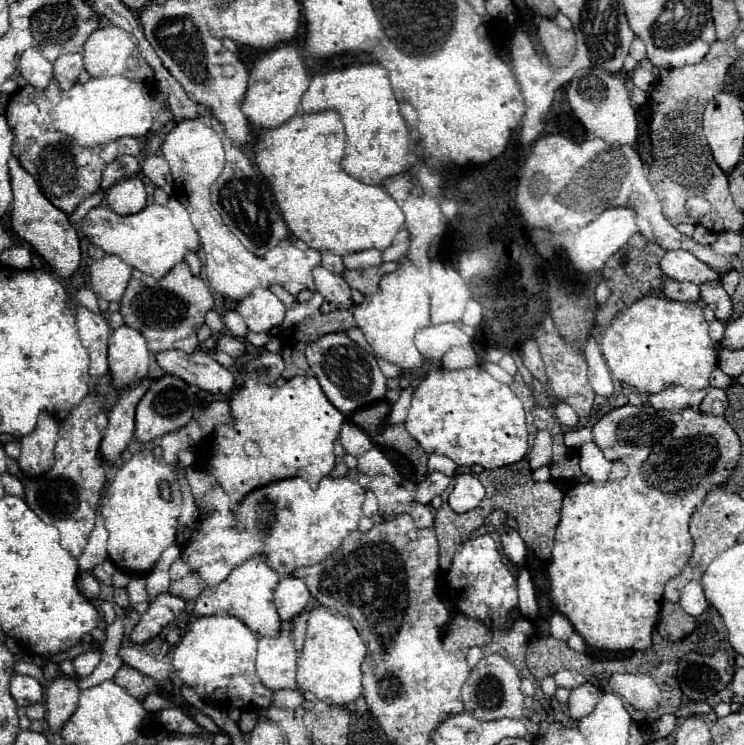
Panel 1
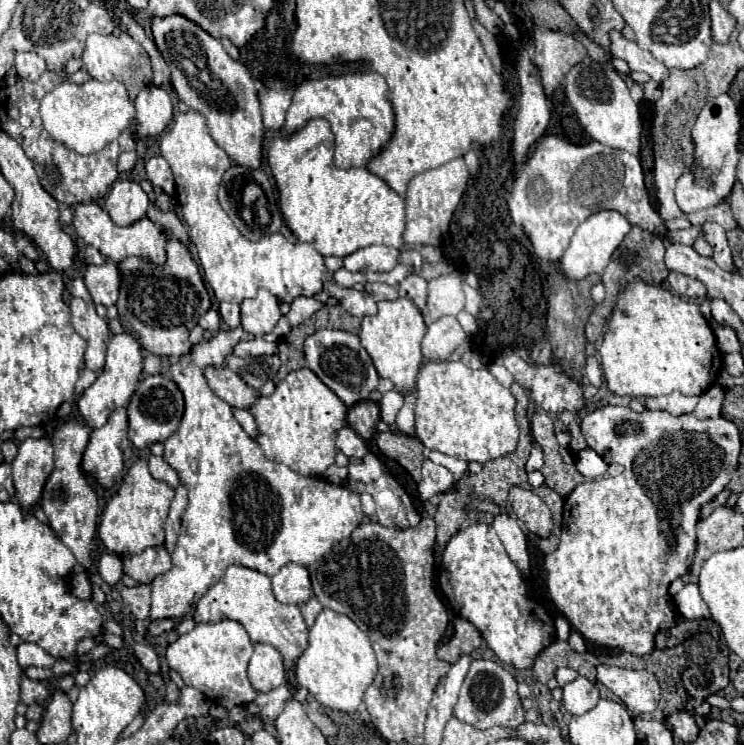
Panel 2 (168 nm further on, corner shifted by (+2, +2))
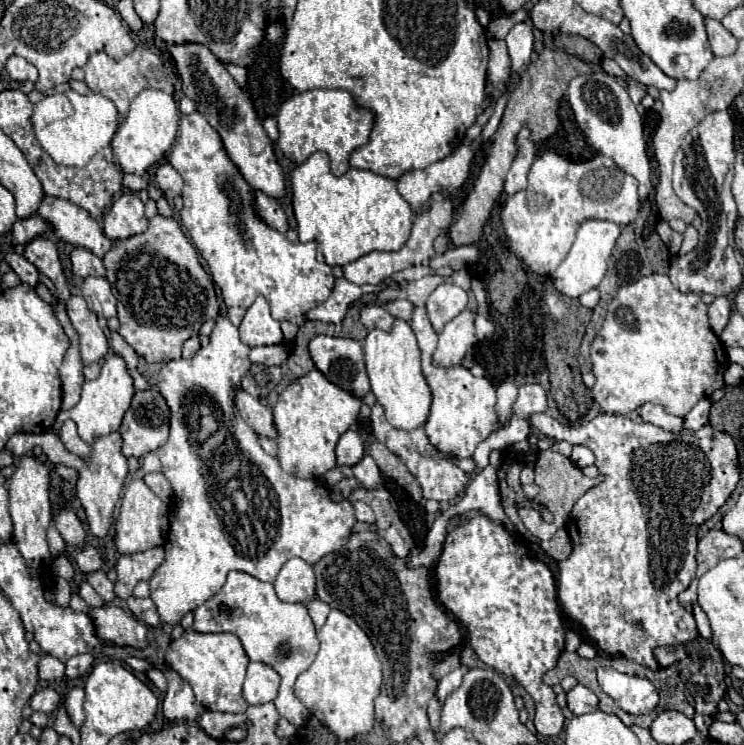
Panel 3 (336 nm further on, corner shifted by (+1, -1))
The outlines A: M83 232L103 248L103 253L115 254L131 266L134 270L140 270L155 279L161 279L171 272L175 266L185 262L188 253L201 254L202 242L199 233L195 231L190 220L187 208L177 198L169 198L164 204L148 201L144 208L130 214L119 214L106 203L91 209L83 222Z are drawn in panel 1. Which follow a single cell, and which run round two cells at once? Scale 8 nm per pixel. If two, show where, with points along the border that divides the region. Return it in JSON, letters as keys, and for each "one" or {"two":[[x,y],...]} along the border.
{"A":"one"}

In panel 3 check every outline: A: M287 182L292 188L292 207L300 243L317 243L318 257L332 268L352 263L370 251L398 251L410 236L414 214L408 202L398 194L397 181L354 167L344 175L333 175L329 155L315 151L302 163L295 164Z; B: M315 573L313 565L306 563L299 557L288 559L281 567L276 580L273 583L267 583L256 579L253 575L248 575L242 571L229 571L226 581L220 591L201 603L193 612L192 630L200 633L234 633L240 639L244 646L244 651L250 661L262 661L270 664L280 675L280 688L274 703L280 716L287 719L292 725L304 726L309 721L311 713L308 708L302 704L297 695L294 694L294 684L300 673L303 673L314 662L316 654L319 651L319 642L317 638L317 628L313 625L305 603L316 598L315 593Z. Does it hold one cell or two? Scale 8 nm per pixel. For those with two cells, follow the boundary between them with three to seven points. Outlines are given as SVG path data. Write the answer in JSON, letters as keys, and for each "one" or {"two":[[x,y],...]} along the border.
{"A":"one","B":{"two":[[273,583],[272,586],[275,594],[282,601],[301,602],[304,604]]}}

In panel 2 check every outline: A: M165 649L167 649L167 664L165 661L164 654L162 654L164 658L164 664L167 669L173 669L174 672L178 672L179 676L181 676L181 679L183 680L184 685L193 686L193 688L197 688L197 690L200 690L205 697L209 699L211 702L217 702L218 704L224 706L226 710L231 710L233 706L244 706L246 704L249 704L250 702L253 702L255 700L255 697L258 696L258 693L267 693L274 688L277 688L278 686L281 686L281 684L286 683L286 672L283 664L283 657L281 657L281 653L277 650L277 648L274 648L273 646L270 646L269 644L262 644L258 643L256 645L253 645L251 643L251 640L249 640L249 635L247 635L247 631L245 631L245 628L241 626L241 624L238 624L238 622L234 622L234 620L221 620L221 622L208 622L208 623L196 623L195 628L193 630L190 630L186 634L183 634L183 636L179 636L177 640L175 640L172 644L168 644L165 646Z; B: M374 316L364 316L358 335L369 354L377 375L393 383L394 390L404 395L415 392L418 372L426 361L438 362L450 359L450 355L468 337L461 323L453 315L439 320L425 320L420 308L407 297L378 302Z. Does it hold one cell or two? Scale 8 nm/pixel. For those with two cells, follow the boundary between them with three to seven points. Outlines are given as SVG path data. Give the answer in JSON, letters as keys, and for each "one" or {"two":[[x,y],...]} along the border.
{"A":{"two":[[254,645],[248,661],[246,677],[251,687],[257,693]]},"B":{"two":[[437,320],[432,321],[426,327],[426,332],[420,342],[421,355],[425,359]]}}

